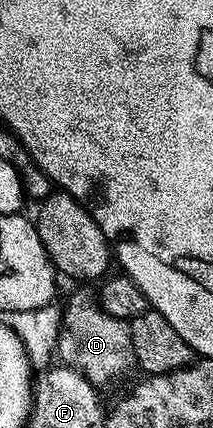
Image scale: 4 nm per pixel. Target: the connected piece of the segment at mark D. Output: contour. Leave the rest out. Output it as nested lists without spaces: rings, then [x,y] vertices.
[[[79,288],[63,304],[63,325],[57,342],[56,355],[64,364],[79,370],[90,383],[98,388],[133,368],[134,346],[131,344],[130,321],[111,317],[102,310],[92,288]]]

